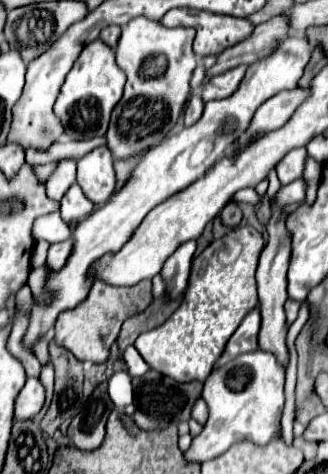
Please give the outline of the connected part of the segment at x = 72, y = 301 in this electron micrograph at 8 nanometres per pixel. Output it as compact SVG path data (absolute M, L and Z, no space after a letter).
M293 35L289 39L283 39L279 43L277 51L269 59L261 59L261 61L249 65L245 79L241 81L239 89L231 97L205 103L203 117L195 125L181 129L179 133L167 137L161 145L153 147L141 159L141 163L137 163L137 171L133 171L133 179L129 179L129 183L125 183L125 187L121 187L115 195L111 195L111 199L107 203L97 207L87 219L83 219L77 225L75 249L73 249L67 265L49 275L47 285L49 285L49 289L57 291L55 301L45 307L39 303L33 305L31 325L25 335L25 345L29 349L33 347L33 343L39 335L47 333L55 325L55 319L61 311L73 309L77 303L81 303L87 297L89 287L91 287L91 279L87 277L87 273L89 273L93 259L99 259L101 255L105 255L109 251L121 249L125 245L125 241L129 239L129 235L137 229L141 219L153 207L157 207L159 203L163 203L165 199L169 199L171 195L179 193L181 189L185 189L187 185L197 181L201 175L205 175L225 155L225 147L229 147L229 143L235 143L237 139L241 139L241 135L245 135L245 127L249 127L249 123L261 103L265 103L267 99L277 95L279 91L297 87L297 83L303 75L303 69L309 63L309 57L311 57L311 45L305 37Z

